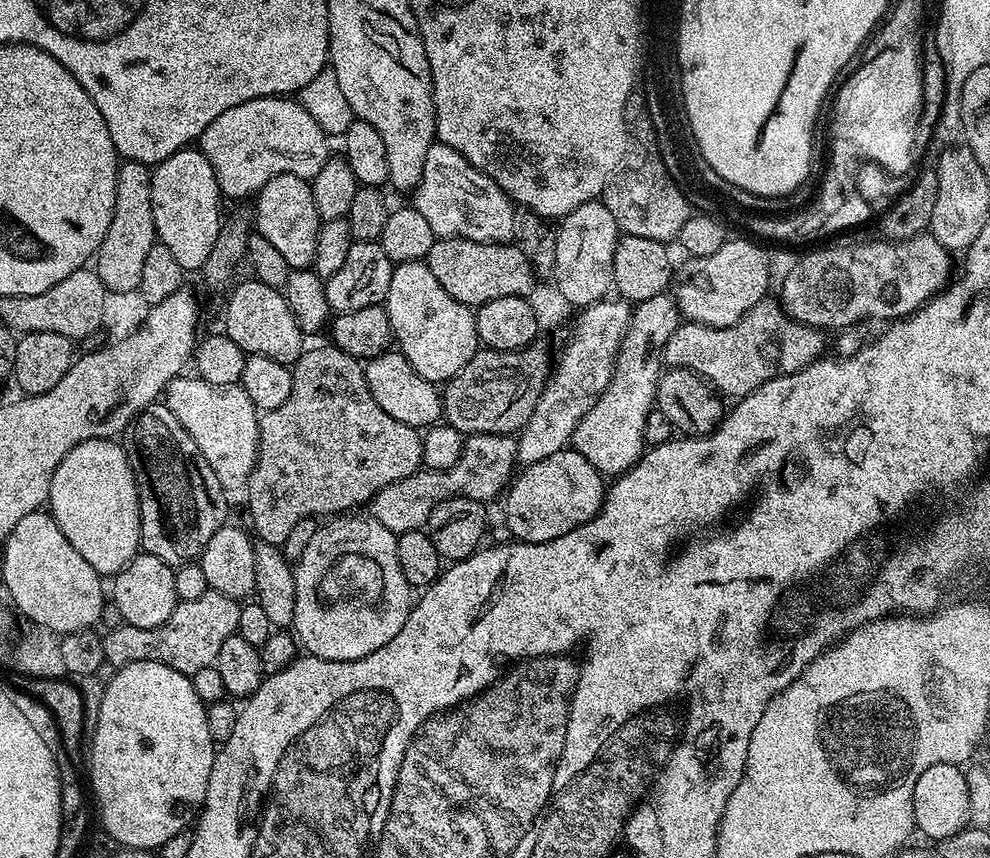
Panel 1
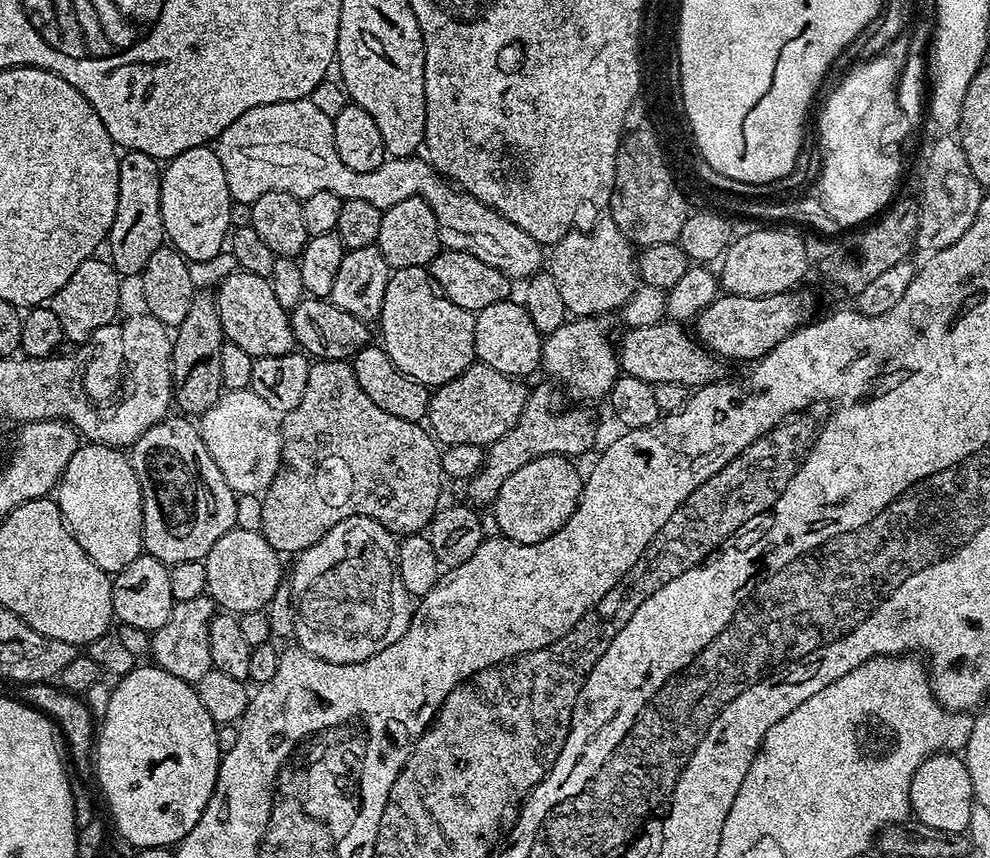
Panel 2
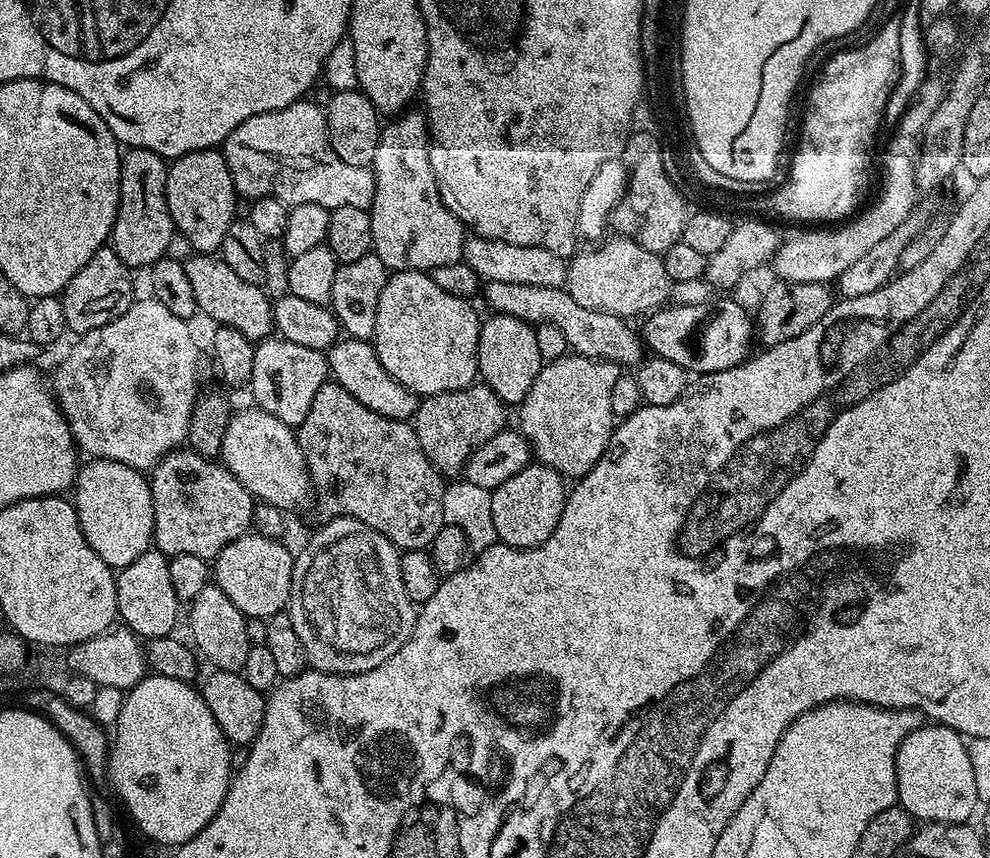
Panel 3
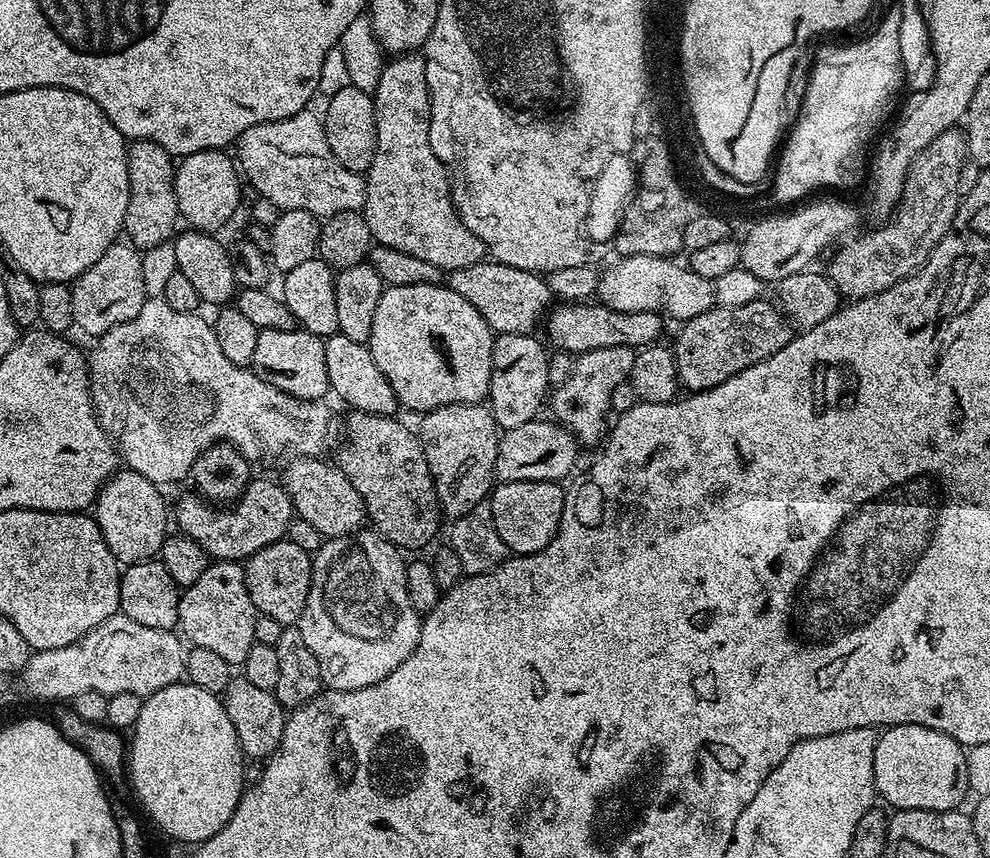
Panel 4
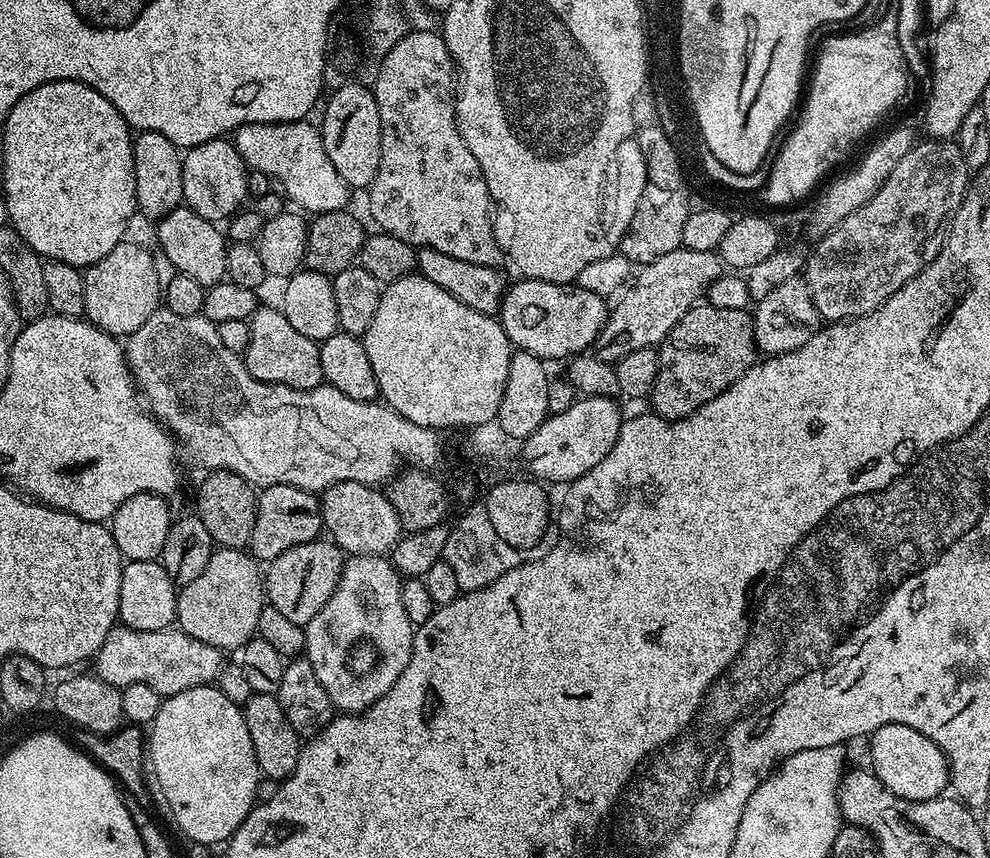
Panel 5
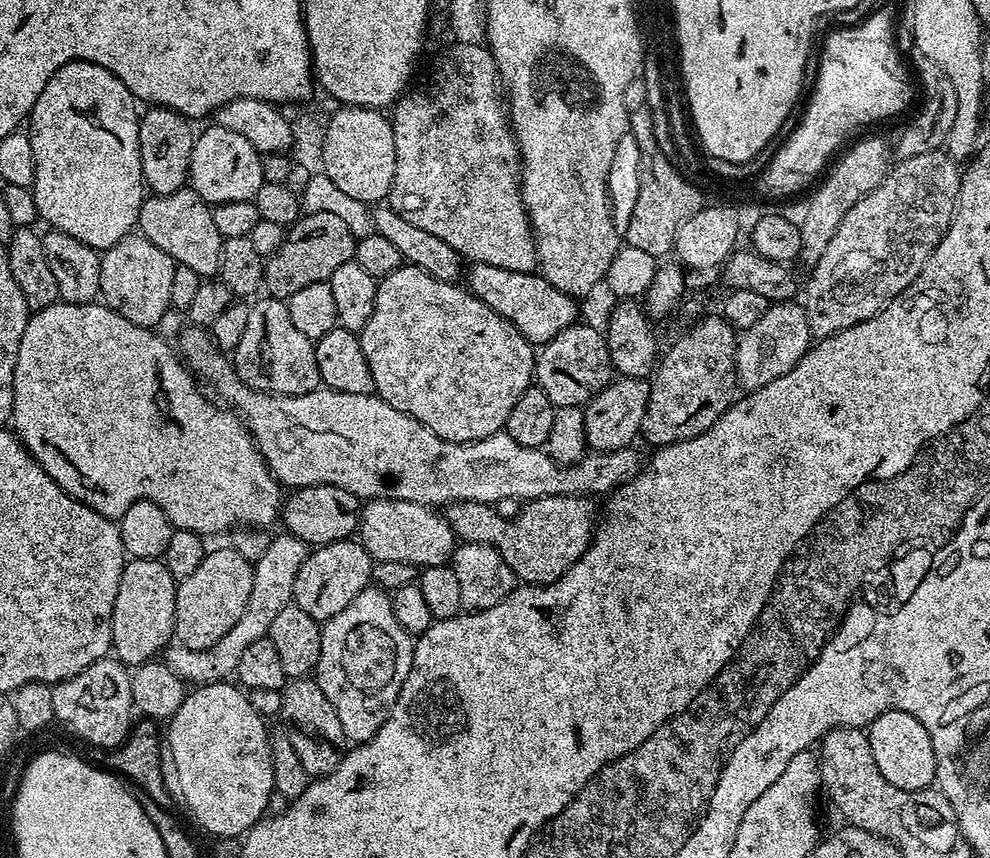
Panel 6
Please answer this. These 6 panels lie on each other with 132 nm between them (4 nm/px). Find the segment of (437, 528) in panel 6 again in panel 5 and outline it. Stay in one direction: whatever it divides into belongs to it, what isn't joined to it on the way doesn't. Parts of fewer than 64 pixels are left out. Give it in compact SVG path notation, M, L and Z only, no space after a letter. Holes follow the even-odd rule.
M342 482L324 489L320 501L327 535L352 556L378 556L391 553L401 539L400 519L387 495L379 487L362 482Z

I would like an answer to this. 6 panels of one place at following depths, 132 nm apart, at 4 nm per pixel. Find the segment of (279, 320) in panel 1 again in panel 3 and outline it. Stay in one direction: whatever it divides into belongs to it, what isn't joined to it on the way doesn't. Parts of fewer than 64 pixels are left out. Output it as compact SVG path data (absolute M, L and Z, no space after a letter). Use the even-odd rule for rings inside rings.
M192 254L183 261L183 266L186 270L186 278L190 278L190 286L194 289L194 302L197 309L201 313L205 312L213 320L213 325L234 328L240 334L246 334L246 338L250 338L253 342L269 339L273 335L276 326L272 313L273 301L261 285L251 284L243 278L238 278L238 274L234 274L234 270L230 270L230 266L226 266L224 260L212 254Z

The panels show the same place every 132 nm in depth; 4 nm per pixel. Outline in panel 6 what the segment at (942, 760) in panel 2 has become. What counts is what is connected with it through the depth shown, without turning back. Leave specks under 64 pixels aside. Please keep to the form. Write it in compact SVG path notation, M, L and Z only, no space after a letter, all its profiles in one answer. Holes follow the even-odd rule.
M889 708L877 720L873 720L866 731L870 750L874 750L874 762L878 762L878 770L886 778L886 782L894 782L894 786L913 792L929 787L935 781L934 746L930 742L930 734L926 734L926 726L922 726L918 718L902 710Z

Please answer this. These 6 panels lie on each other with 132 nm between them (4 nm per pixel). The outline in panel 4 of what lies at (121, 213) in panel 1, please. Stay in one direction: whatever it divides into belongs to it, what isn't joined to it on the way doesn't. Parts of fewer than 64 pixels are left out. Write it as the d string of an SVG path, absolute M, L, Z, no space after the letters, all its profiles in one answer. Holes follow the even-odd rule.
M133 140L128 144L128 173L130 206L126 206L124 219L127 239L140 250L171 241L177 231L176 220L178 224L181 219L176 201L176 164L173 156L154 142Z

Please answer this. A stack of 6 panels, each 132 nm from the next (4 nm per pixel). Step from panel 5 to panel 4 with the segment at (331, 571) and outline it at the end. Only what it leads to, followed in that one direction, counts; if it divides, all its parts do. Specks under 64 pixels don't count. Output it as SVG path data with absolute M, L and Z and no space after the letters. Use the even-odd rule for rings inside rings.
M285 538L258 550L244 564L246 586L257 613L277 620L279 624L292 626L299 621L306 606L306 594L310 594L312 581L312 556L292 538Z

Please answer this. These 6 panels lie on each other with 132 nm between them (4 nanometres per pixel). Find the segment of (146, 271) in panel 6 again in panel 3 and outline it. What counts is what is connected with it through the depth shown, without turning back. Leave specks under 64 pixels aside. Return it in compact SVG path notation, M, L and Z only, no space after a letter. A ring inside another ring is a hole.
M110 246L99 248L74 278L64 287L62 299L64 313L68 323L69 333L83 334L92 332L96 328L103 328L114 318L126 314L126 310L133 302L132 282L134 276L129 268L124 265L122 258Z

